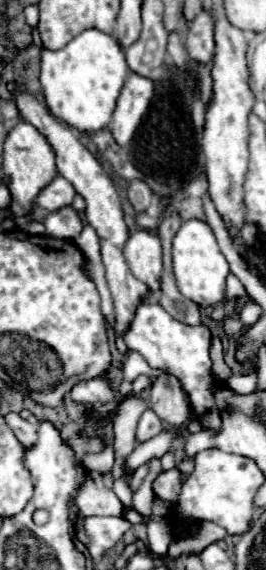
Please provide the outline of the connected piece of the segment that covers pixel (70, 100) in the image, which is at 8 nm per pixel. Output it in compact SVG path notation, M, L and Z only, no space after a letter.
M37 29L32 31L33 43L41 51L41 85L49 111L79 131L99 131L109 125L117 97L125 85L127 61L121 45L111 33L87 29L69 41L63 49L51 51L43 47Z

